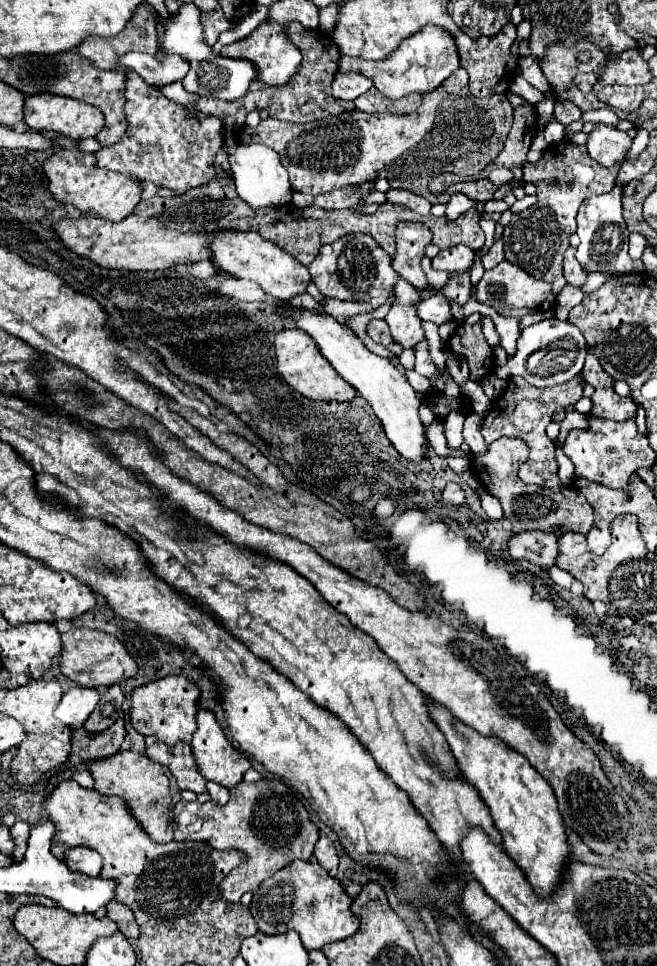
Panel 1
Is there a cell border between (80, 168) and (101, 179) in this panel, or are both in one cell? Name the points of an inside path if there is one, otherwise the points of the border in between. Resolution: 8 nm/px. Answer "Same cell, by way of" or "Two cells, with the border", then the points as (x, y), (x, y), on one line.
Same cell, by way of (91, 171)

